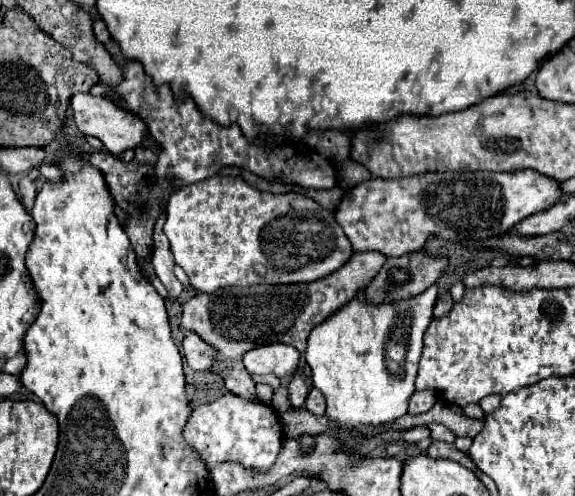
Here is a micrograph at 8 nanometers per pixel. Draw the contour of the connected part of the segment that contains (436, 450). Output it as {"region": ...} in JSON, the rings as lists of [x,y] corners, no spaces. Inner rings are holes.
{"region":[[[432,441],[432,445],[426,449],[426,455],[432,457],[432,459],[450,459],[450,461],[456,461],[464,467],[472,470],[476,473],[476,466],[472,459],[468,455],[464,455],[462,451],[458,451],[452,443],[444,443],[444,441]]]}

